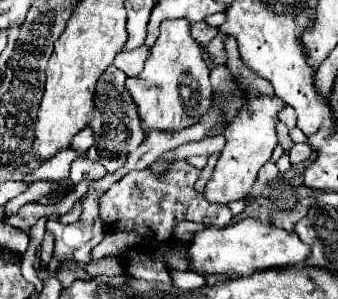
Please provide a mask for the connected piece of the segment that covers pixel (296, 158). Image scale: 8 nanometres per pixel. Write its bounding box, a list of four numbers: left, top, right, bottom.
[288,143,312,165]

